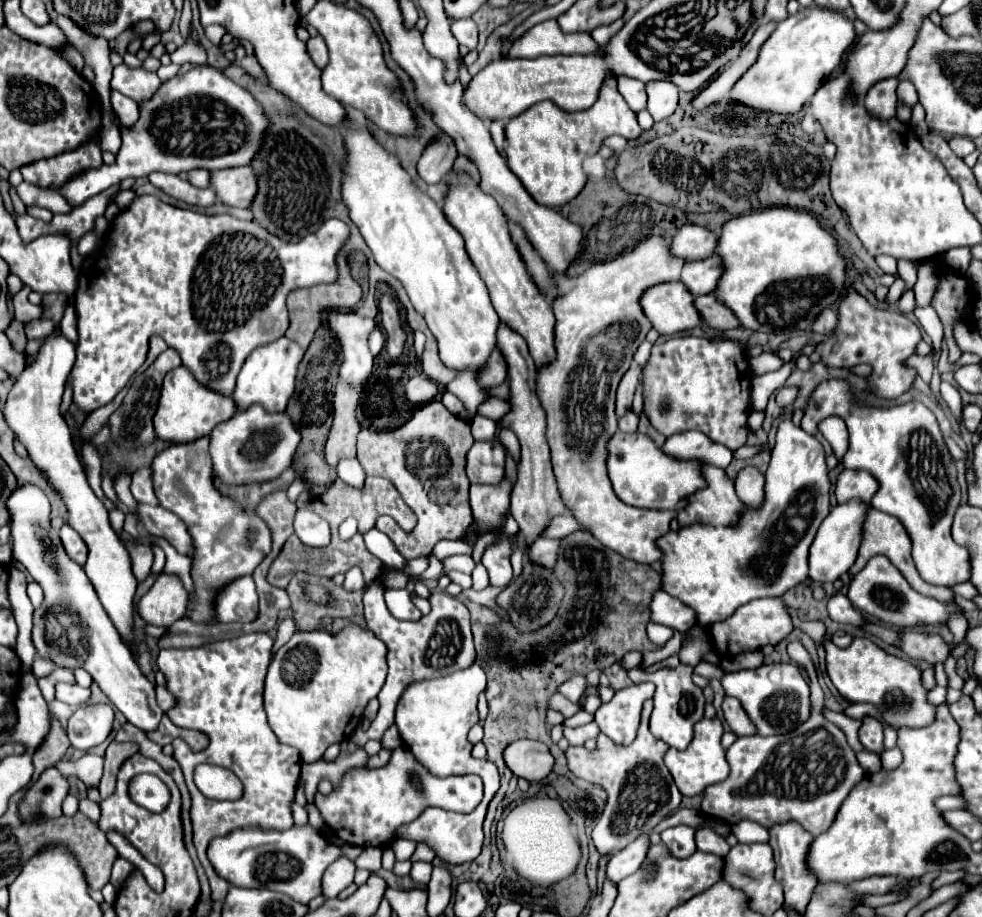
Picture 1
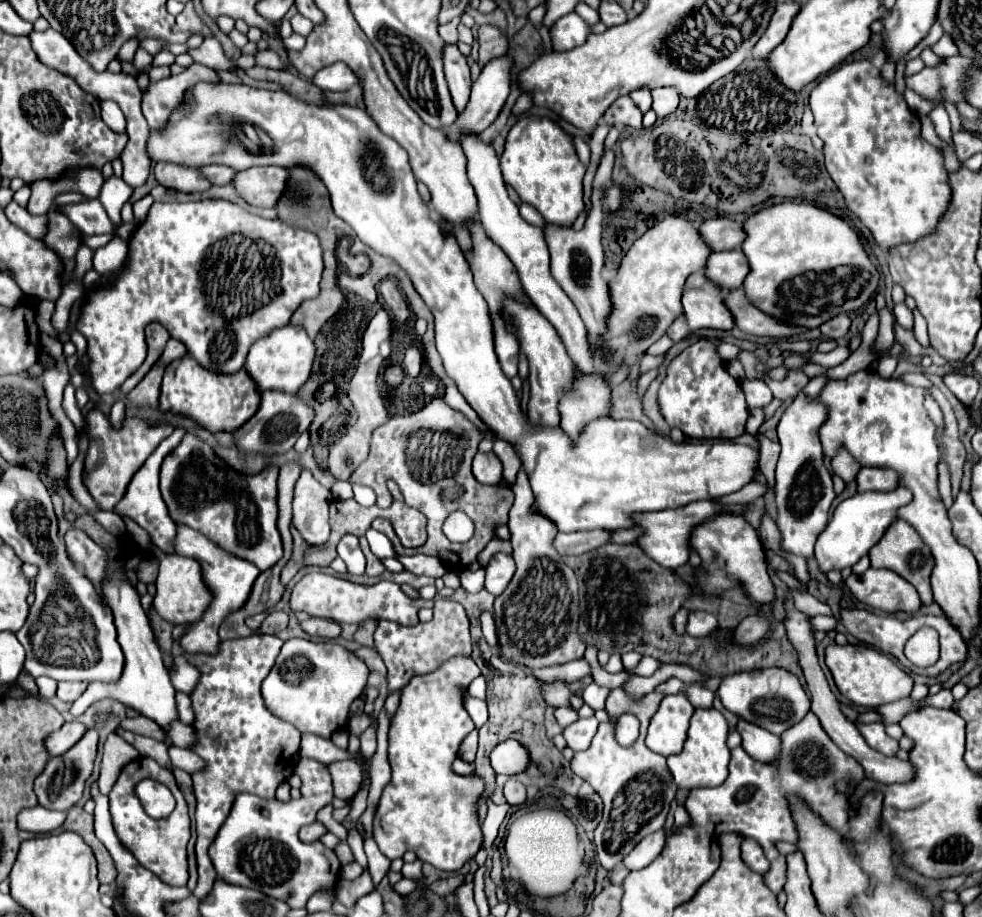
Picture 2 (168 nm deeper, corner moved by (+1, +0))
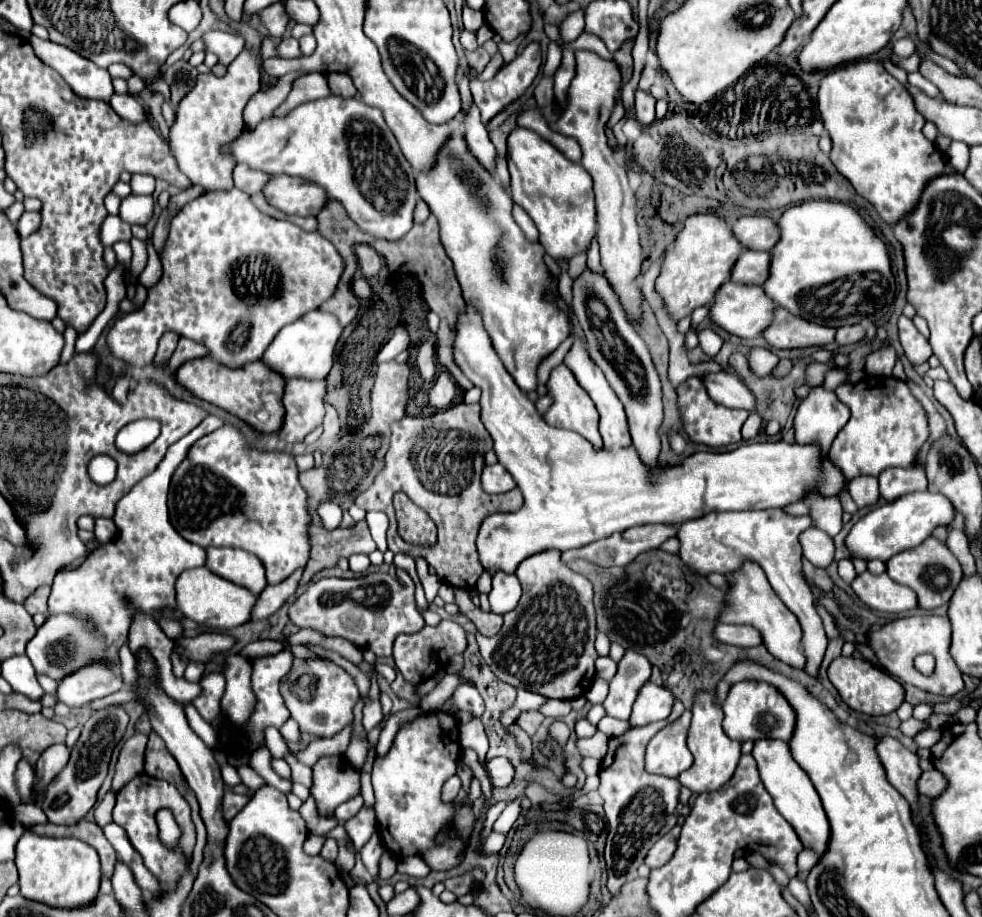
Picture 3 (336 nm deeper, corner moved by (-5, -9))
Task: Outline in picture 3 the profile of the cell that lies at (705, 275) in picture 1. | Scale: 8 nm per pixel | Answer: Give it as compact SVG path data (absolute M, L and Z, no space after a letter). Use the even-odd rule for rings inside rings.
M741 252L741 258L731 270L731 280L747 286L761 286L769 276L769 252Z

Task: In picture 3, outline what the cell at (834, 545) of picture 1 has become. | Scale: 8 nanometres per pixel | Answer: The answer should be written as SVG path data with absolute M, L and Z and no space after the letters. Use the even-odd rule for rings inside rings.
M929 490L913 492L869 510L859 522L855 522L851 532L845 536L845 548L851 560L855 558L887 560L907 548L921 544L927 536L931 536L931 530L935 526L939 524L949 526L953 520L953 514L955 514L955 508L943 494L933 494Z

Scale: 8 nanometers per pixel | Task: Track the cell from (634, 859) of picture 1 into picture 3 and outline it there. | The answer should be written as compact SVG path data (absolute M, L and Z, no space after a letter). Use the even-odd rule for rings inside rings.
M675 826L673 830L669 830L657 844L653 844L653 848L649 850L647 858L645 858L645 864L655 870L655 868L661 868L663 864L667 864L675 852L675 846L677 846L677 838L679 838L679 832L681 828Z

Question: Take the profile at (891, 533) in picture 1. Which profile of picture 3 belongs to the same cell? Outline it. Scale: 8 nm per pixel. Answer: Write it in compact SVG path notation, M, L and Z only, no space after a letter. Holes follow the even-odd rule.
M927 538L921 546L915 546L913 550L903 550L901 554L895 554L885 564L887 564L887 574L895 582L913 588L913 592L919 598L919 608L923 608L923 610L933 610L937 606L947 604L961 574L963 574L959 560L949 552L949 548L945 544L941 544L935 538Z

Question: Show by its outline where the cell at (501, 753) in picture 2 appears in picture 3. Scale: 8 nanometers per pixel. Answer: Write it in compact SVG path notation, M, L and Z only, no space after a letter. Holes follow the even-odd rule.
M503 756L493 758L493 760L487 762L487 768L489 768L491 780L493 780L493 784L495 784L497 788L501 788L501 786L509 786L509 784L513 782L515 768L513 768L513 764L511 764L507 758L503 758Z

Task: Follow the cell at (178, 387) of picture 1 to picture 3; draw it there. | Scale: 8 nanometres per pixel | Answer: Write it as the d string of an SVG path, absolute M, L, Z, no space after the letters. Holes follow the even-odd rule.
M207 356L195 358L195 360L185 362L177 370L177 382L183 388L187 388L193 396L197 396L209 404L215 404L221 410L237 416L239 420L247 422L253 430L257 430L261 434L273 434L281 428L281 420L285 414L283 404L281 404L285 382L273 370L269 370L261 360L233 370L233 368L213 362Z

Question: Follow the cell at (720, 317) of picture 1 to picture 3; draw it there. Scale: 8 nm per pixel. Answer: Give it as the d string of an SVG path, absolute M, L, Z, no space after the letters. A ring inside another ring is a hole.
M775 308L773 322L763 330L763 338L773 348L805 348L805 346L827 346L835 340L835 330L819 326L789 314L783 308Z

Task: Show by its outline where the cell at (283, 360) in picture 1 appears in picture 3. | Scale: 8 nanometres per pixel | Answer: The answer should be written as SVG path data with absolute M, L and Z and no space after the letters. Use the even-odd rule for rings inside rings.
M319 310L307 312L297 322L279 330L261 360L269 368L273 368L285 382L289 382L289 378L325 378L333 366L333 350L341 336L341 330L343 328L331 314Z

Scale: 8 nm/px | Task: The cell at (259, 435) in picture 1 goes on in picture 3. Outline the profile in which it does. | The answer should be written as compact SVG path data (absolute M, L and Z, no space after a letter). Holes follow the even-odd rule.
M289 380L283 394L285 418L279 432L279 440L287 444L303 442L303 438L323 424L323 396L325 380Z

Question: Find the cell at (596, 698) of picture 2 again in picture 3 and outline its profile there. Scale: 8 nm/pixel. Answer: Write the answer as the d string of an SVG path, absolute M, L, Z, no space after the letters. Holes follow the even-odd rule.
M627 650L619 662L619 670L609 684L609 696L603 702L603 708L609 716L619 720L629 720L631 706L637 698L639 688L649 680L651 664L645 656Z

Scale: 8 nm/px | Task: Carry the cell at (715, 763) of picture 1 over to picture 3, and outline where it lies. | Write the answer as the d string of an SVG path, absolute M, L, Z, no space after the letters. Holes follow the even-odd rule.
M703 692L697 694L695 704L693 704L693 720L691 720L691 728L689 728L689 738L687 738L687 746L695 758L693 766L685 772L681 772L677 776L677 780L681 782L681 786L689 788L695 794L701 792L713 792L719 790L725 782L729 782L729 778L733 776L739 758L741 758L741 744L737 740L731 740L721 722L723 722L723 710L719 706L715 706L713 702L713 692Z

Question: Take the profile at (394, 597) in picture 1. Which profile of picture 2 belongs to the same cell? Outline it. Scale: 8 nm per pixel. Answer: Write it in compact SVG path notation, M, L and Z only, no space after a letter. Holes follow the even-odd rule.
M307 573L295 587L289 599L291 611L303 611L311 617L323 617L335 623L355 623L359 625L365 619L389 619L399 625L417 625L417 611L425 601L409 599L401 587L393 581L379 581L375 585L357 585L339 577L325 573Z

